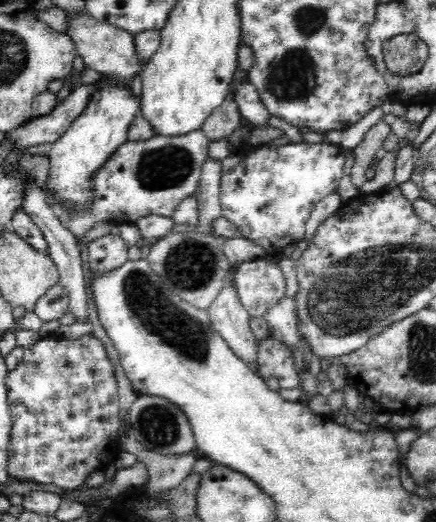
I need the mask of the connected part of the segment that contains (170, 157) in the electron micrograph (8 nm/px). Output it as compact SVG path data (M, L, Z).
M201 128L194 129L182 136L158 136L156 134L152 139L148 140L134 142L127 140L105 160L104 166L98 170L96 178L94 178L94 189L96 189L97 196L94 199L92 211L88 213L68 211L66 207L58 205L58 202L52 201L47 195L50 207L56 212L62 227L66 227L78 240L84 238L88 231L103 220L110 220L113 224L124 225L136 223L138 219L149 215L171 218L178 204L181 204L182 200L187 197L192 196L192 193L196 193L201 168L205 158L208 157L209 144L210 142Z

